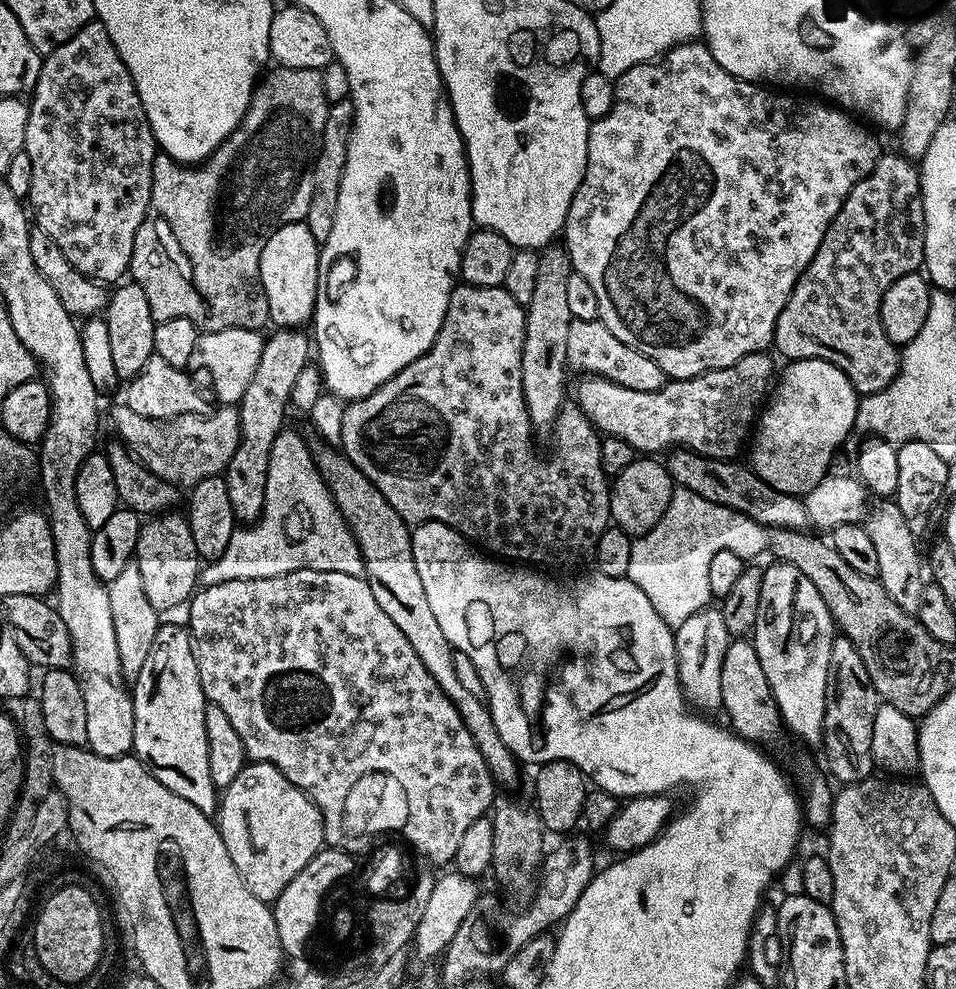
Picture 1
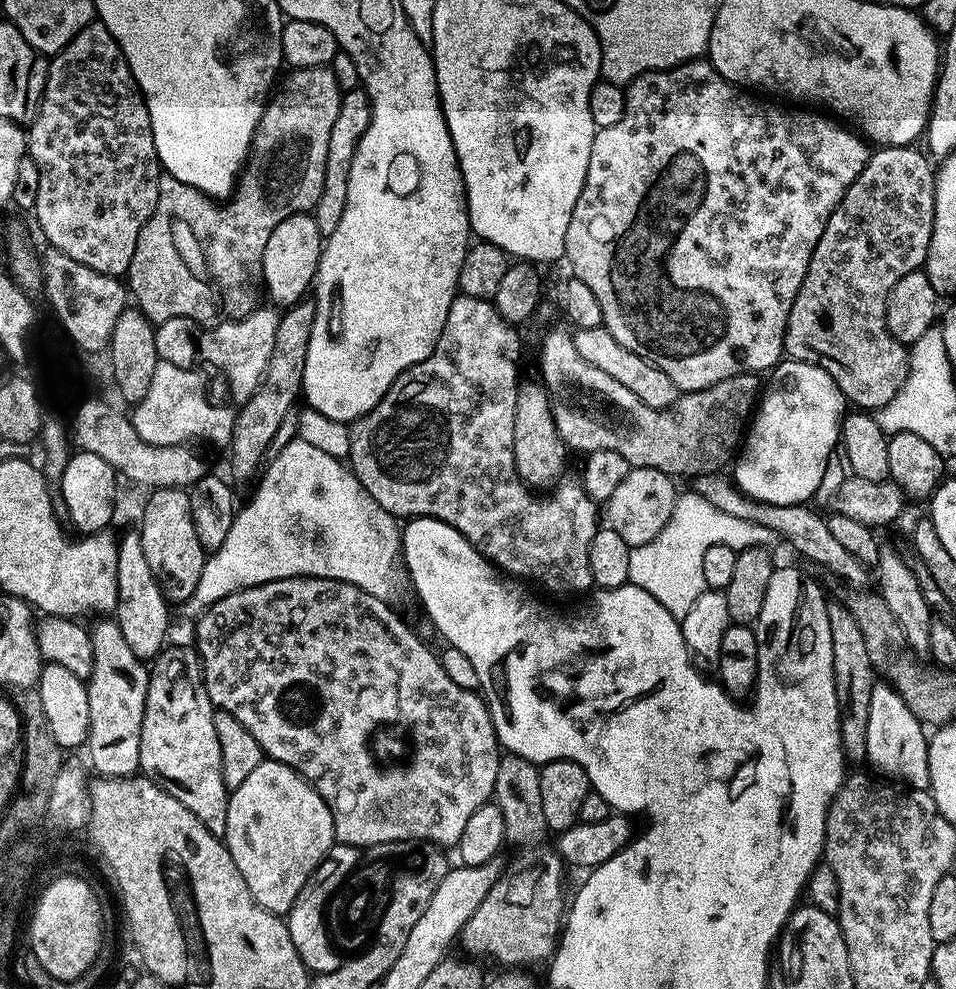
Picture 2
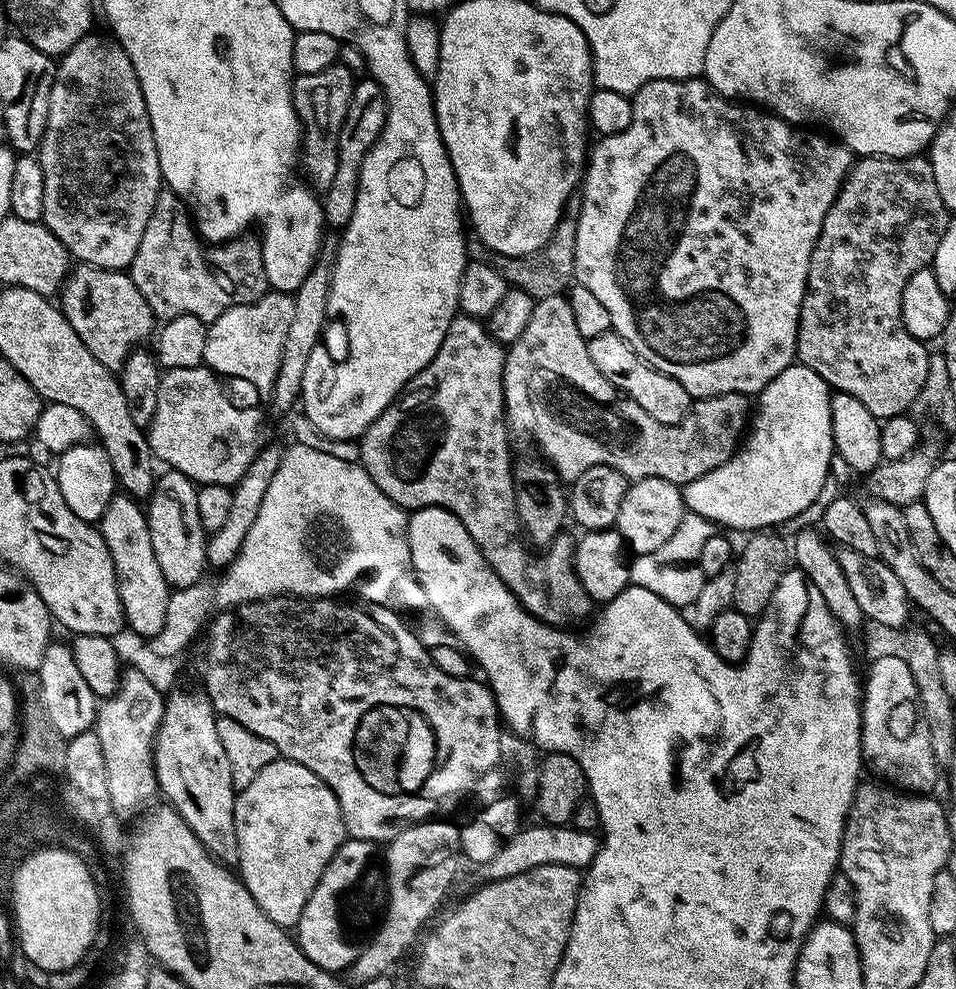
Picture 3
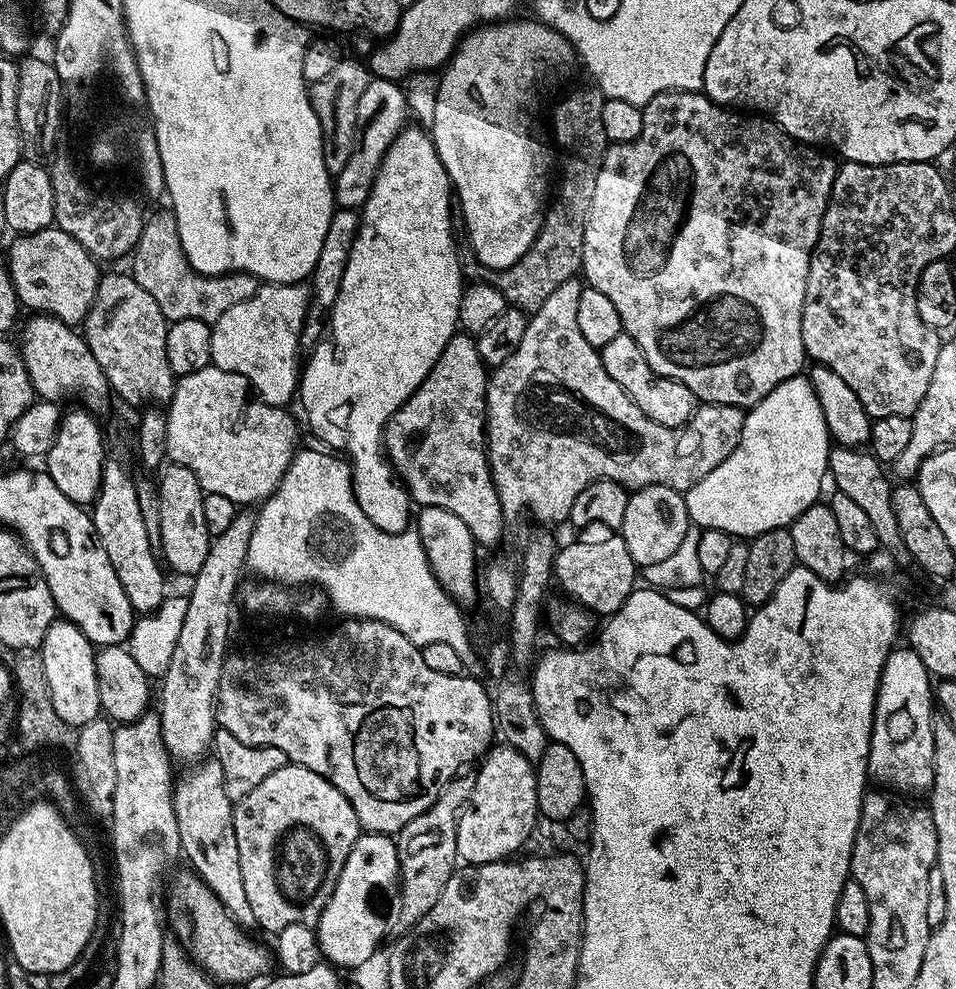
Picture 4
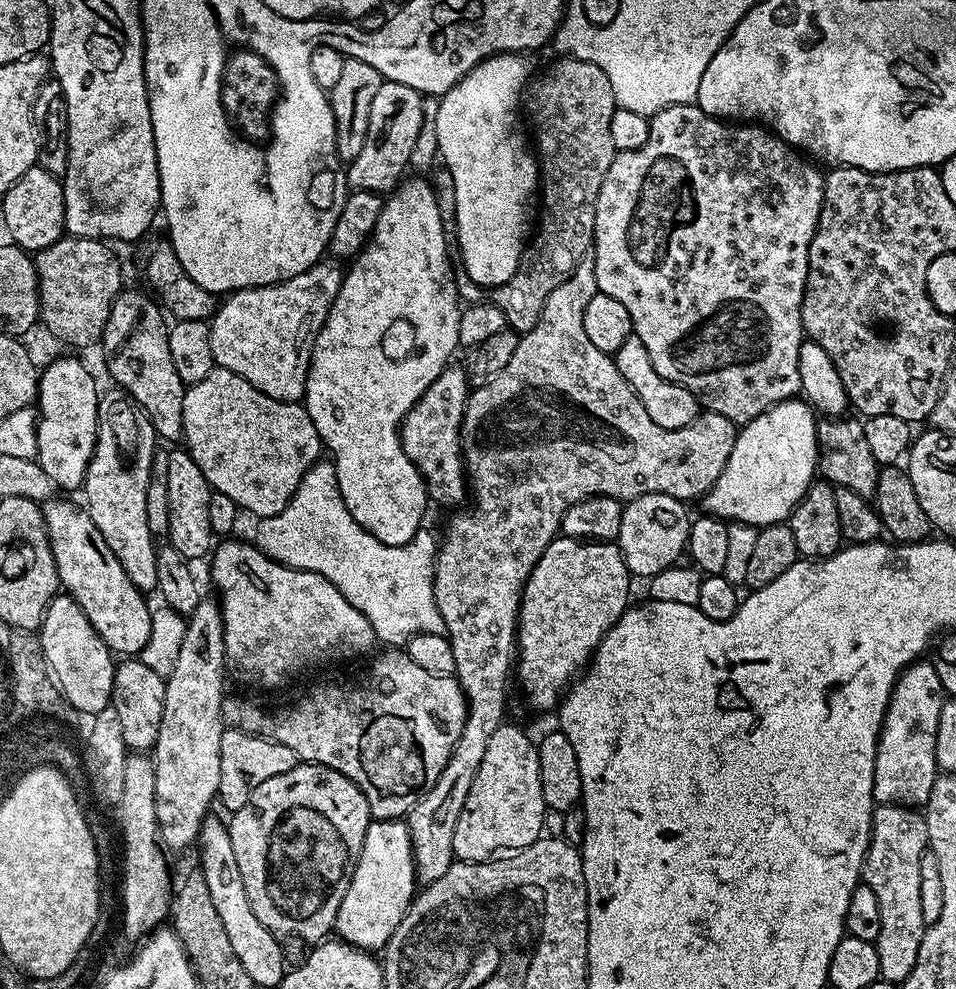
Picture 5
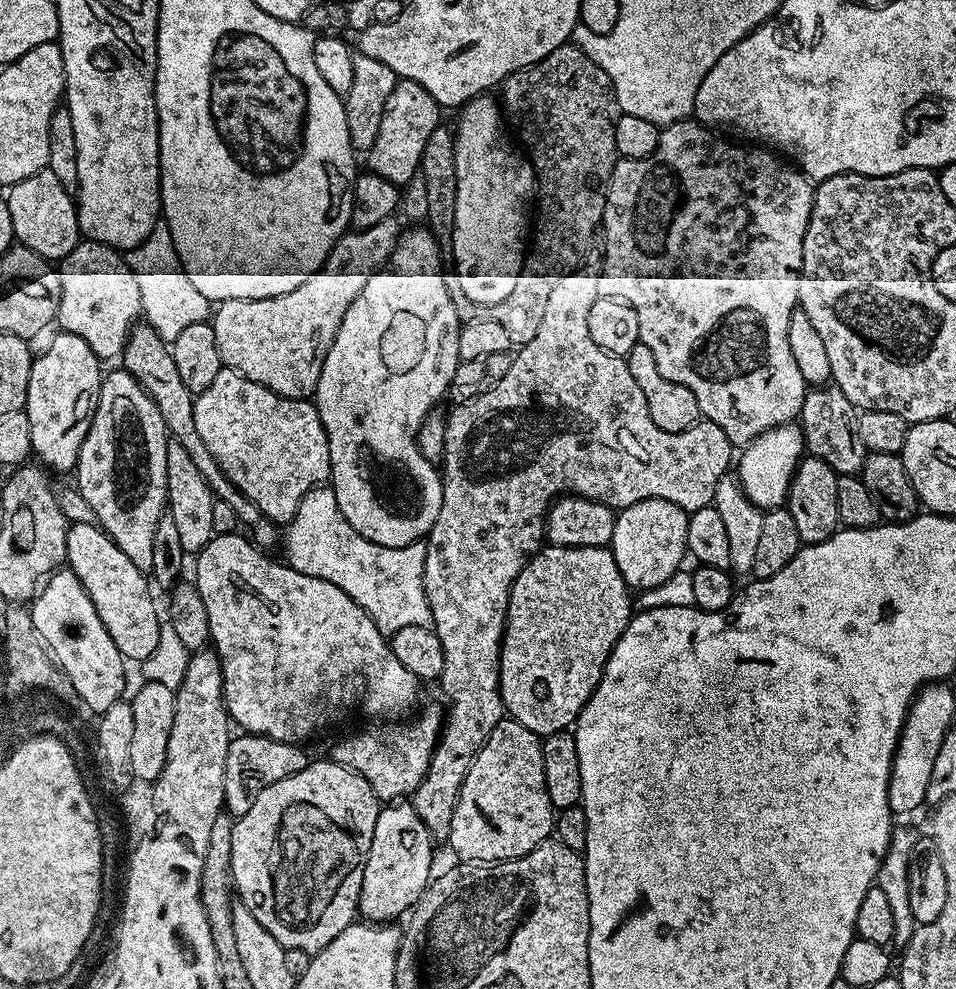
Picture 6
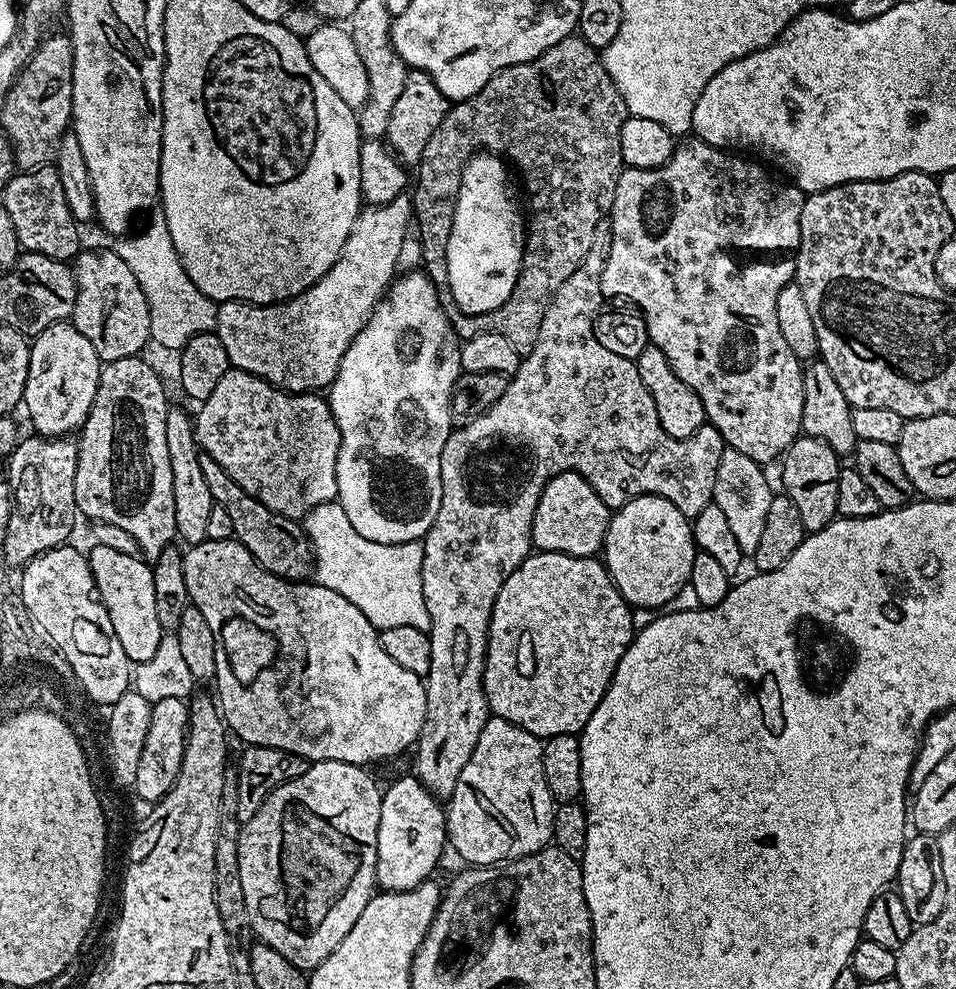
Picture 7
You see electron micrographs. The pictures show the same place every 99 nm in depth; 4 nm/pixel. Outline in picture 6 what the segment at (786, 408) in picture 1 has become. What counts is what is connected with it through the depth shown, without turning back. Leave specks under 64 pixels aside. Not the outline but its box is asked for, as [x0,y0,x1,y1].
[738,423,805,510]

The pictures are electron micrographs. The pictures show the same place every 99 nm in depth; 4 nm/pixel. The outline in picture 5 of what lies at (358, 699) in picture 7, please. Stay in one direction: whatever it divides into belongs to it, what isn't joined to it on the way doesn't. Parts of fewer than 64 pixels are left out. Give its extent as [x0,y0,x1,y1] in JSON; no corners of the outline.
[210,538,377,688]

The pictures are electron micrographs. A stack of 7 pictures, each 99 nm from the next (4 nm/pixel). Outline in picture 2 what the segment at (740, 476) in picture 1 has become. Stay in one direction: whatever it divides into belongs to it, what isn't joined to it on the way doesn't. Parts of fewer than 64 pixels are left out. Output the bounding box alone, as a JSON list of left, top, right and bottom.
[694,474,869,586]

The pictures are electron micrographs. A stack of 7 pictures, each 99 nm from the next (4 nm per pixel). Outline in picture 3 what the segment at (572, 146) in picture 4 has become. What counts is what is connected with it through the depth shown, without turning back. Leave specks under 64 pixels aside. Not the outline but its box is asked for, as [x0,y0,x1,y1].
[490,199,580,301]

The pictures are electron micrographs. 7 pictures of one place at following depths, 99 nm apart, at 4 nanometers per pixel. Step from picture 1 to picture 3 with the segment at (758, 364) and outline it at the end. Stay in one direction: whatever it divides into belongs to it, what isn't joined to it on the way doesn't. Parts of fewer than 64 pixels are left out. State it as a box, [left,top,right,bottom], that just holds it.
[504,295,750,486]

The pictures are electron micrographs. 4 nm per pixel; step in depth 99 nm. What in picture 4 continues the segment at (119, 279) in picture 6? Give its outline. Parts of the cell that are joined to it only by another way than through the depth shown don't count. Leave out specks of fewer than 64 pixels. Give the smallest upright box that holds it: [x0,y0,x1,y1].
[6,226,102,326]

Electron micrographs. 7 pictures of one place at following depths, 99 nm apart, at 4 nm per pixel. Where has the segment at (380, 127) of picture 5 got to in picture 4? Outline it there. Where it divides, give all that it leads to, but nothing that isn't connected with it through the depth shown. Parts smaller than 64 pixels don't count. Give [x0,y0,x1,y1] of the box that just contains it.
[334,79,410,210]

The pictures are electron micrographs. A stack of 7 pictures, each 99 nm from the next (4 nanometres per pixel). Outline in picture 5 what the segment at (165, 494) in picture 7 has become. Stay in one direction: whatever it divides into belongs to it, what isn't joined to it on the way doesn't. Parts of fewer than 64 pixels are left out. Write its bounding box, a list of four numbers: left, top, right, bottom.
[82,386,158,594]

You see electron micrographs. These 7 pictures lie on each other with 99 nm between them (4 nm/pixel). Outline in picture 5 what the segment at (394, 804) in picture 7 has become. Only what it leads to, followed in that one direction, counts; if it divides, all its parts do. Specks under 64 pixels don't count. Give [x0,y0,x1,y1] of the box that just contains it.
[335,819,418,953]

